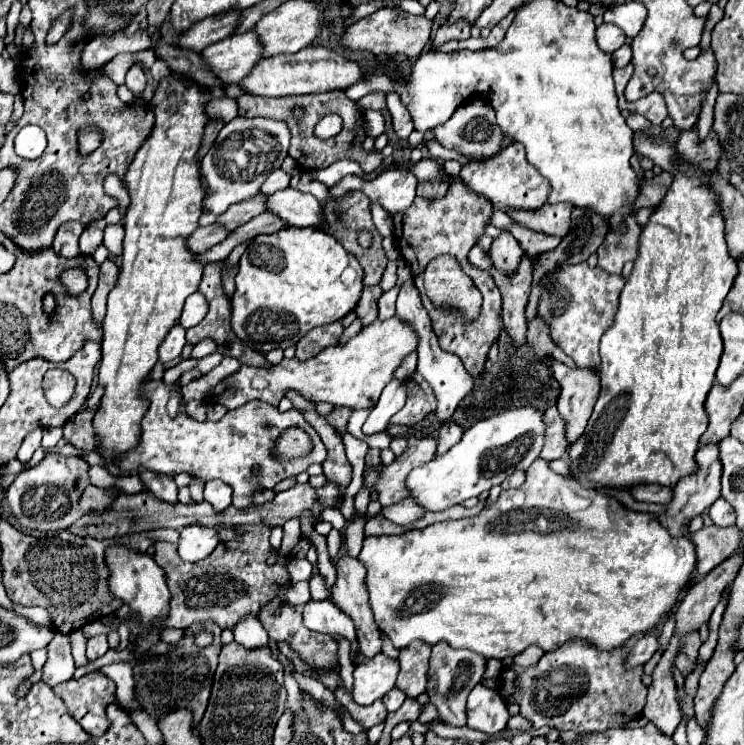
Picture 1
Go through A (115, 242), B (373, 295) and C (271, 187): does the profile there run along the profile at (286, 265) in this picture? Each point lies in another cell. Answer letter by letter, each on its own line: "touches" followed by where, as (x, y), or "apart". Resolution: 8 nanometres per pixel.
A: apart
B: touches (359, 297)
C: apart

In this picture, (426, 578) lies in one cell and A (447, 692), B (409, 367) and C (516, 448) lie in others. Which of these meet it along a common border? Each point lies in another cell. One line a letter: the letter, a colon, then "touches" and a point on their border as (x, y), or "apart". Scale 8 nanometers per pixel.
A: touches (460, 648)
B: apart
C: touches (531, 464)

